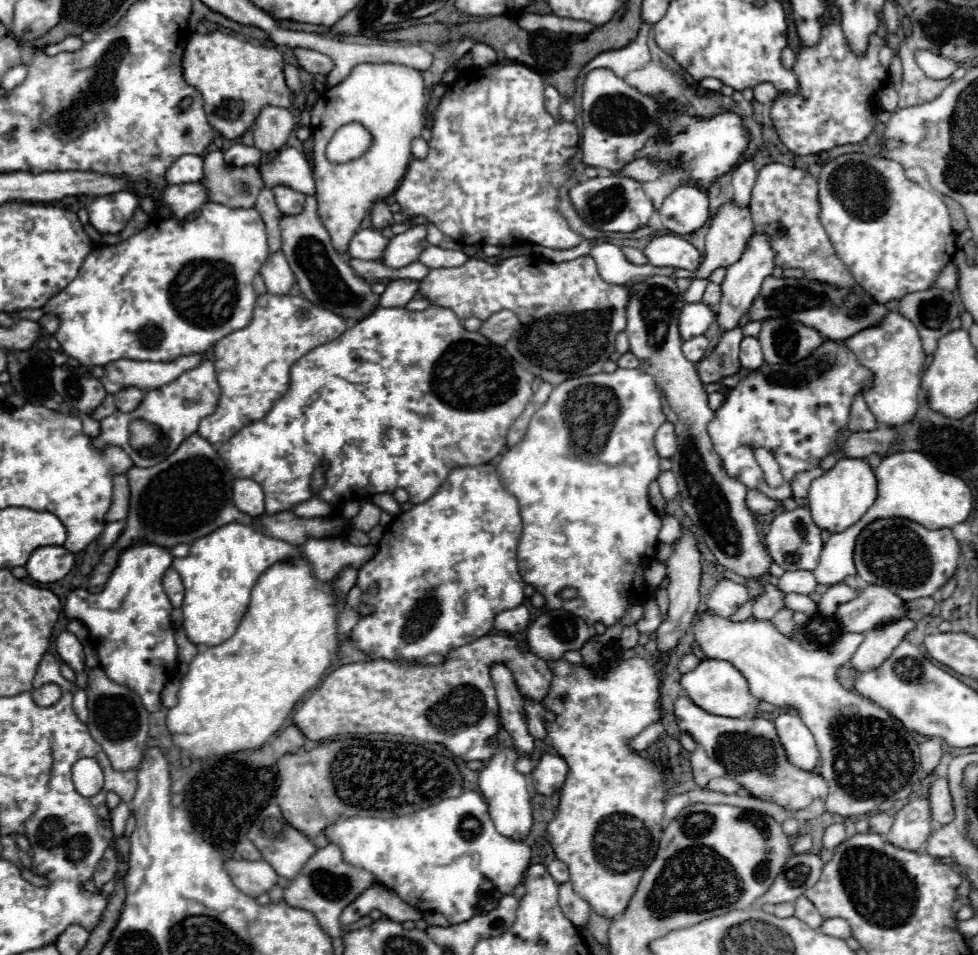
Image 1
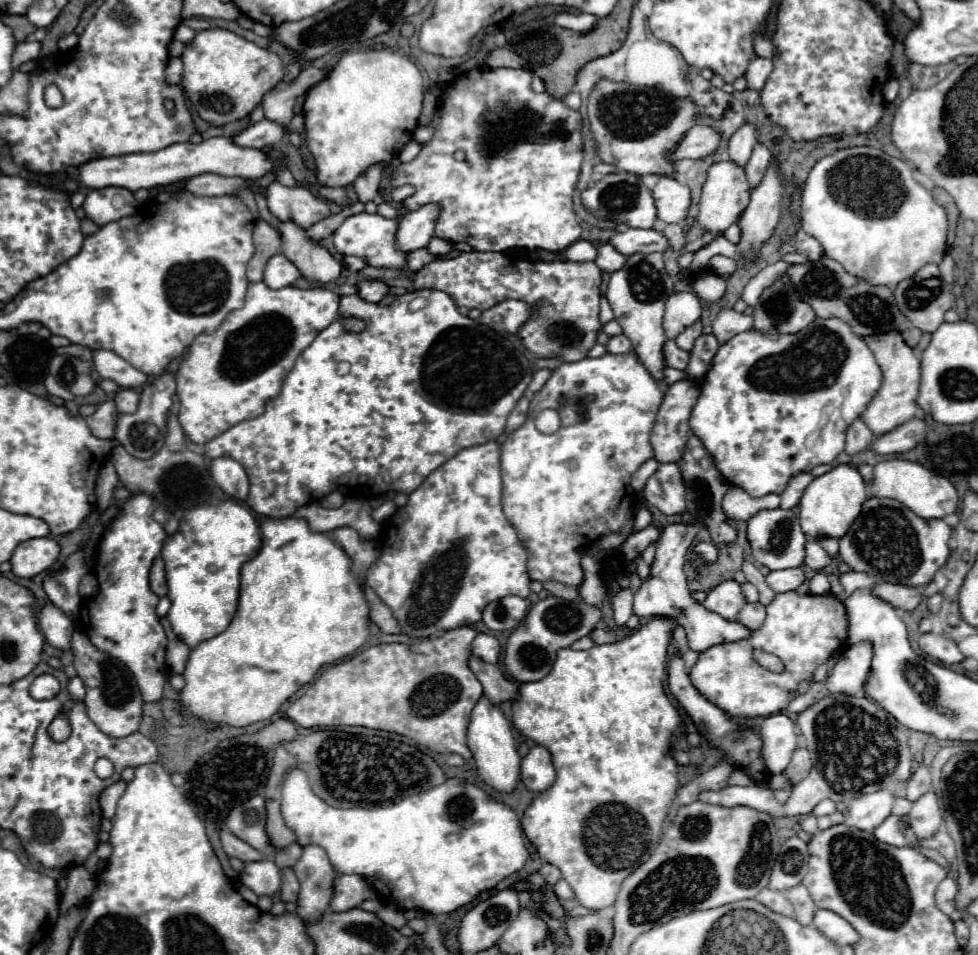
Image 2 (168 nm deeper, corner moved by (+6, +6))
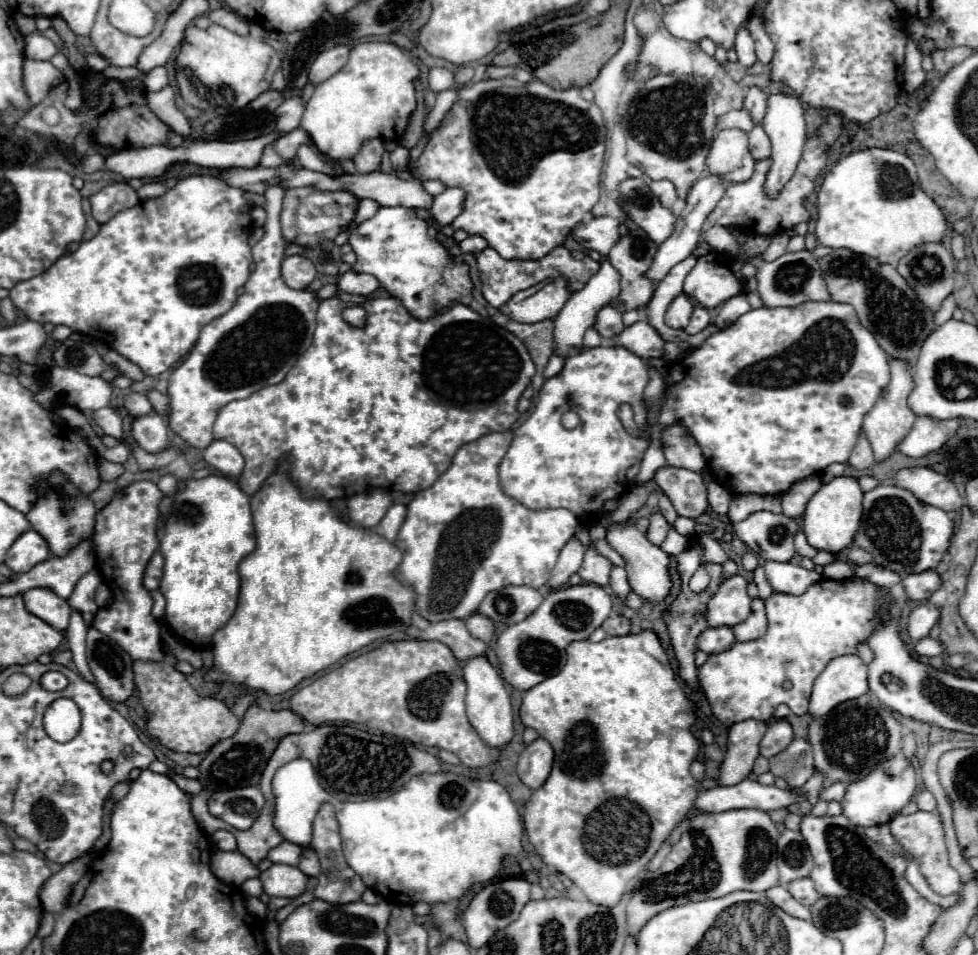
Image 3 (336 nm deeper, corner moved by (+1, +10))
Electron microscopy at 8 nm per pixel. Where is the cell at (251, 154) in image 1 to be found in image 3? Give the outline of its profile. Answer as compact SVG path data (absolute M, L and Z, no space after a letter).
M296 94L296 96L286 98L286 100L282 102L282 106L278 106L276 130L290 132L290 130L298 128L298 126L300 126L300 120L302 120L302 114L304 114L302 94Z

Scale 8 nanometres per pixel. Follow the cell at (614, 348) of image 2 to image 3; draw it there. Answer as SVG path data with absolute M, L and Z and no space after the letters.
M606 306L598 312L596 316L596 324L594 324L594 330L604 336L604 338L612 338L614 334L622 332L624 330L624 324L622 324L622 318L620 318L620 312L614 310L612 306Z

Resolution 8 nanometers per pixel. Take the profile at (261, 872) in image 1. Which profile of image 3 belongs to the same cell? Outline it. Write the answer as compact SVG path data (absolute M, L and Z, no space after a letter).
M274 864L266 872L260 874L264 892L268 896L284 896L284 898L298 898L308 888L308 876L302 874L296 866L288 864Z

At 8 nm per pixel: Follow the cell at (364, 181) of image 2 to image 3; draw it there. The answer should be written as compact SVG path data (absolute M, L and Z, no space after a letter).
M372 138L372 140L366 140L358 154L354 156L354 164L356 164L356 170L362 172L362 174L368 174L376 168L380 168L380 160L382 160L382 154L384 154L384 144L380 138Z

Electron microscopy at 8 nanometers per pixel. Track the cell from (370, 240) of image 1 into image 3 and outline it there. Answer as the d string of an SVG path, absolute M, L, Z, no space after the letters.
M380 208L376 216L362 222L348 238L356 252L356 272L372 274L384 292L398 298L404 308L418 320L428 320L446 306L470 304L474 286L470 282L468 264L454 262L450 250L436 238L428 236L428 222L414 208Z

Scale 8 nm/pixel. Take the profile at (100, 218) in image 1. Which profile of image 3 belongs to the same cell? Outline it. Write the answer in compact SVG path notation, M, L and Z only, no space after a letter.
M122 182L122 184L112 184L112 186L106 186L102 188L100 192L96 192L94 196L90 196L90 204L92 204L92 216L104 224L108 222L114 214L126 210L126 208L132 208L140 202L136 190Z

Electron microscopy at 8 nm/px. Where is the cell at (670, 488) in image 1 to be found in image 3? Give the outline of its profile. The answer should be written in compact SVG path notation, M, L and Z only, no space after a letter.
M664 466L656 472L654 482L670 498L680 516L694 520L706 512L706 482L698 472Z

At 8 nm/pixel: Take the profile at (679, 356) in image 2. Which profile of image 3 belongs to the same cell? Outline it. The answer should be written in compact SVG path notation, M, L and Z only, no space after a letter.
M634 322L632 326L626 326L620 334L612 336L610 342L614 346L628 348L642 360L662 358L664 340L658 336L658 332L648 322Z

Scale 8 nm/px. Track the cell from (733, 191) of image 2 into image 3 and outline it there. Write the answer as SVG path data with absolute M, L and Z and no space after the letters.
M724 128L716 134L710 156L710 174L722 174L726 182L744 182L754 172L754 158L748 150L748 136L738 128Z

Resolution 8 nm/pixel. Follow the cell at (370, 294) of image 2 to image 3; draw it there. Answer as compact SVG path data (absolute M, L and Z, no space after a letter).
M348 270L346 274L340 276L338 280L338 288L348 292L348 294L356 294L356 296L368 296L374 290L378 290L378 280L370 274L358 274L354 270Z

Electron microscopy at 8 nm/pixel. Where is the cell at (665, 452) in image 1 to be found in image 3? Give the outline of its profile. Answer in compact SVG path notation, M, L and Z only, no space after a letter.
M676 426L664 434L664 456L668 466L674 468L688 468L694 472L702 472L706 468L700 446L682 426Z

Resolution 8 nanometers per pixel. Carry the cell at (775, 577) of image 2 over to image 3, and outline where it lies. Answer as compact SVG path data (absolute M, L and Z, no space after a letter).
M766 562L766 580L780 594L802 594L808 586L818 582L822 576L814 570L806 570L794 562Z

